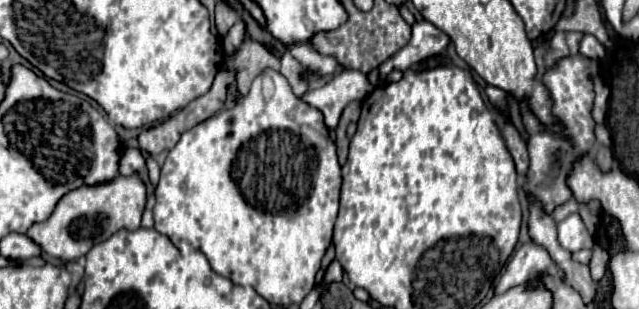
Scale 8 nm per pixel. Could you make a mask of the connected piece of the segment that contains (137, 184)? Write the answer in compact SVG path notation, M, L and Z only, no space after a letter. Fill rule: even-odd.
M138 173L130 177L118 175L112 181L98 183L98 185L82 185L70 193L66 193L50 219L44 223L36 223L28 229L28 237L48 255L74 261L84 257L94 245L110 239L120 229L138 229L142 221L142 213L146 207L146 185Z

